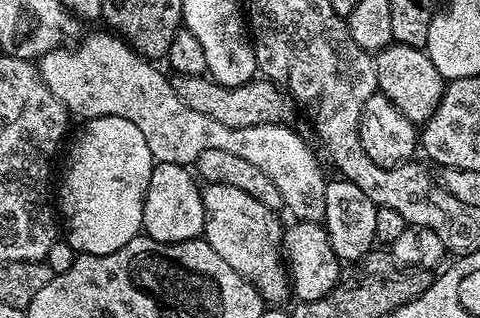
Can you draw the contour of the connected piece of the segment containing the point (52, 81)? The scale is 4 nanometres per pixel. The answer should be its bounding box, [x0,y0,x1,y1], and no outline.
[39,32,327,222]

